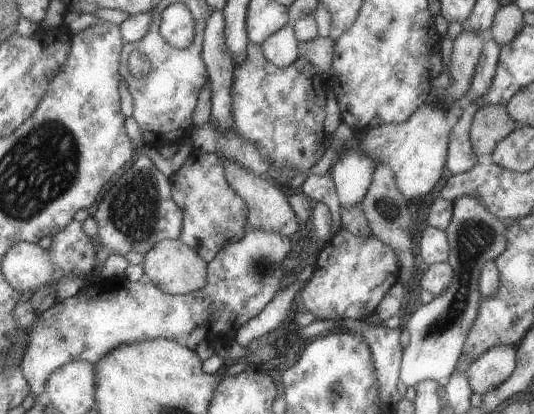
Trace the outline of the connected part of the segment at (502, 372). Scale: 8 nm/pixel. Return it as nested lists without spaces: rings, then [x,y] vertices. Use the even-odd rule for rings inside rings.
[[[494,345],[480,357],[473,359],[466,369],[471,393],[481,396],[504,383],[516,367],[515,351],[515,345]]]

